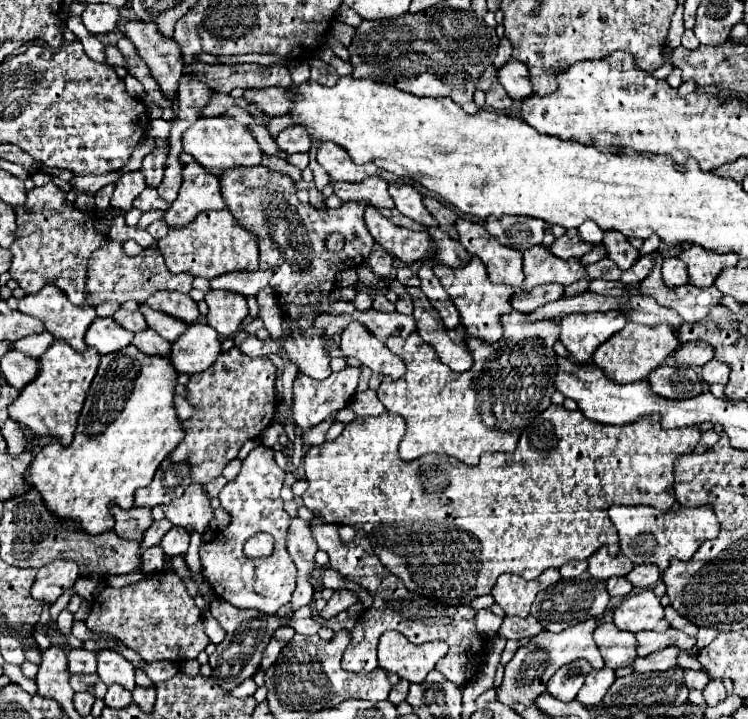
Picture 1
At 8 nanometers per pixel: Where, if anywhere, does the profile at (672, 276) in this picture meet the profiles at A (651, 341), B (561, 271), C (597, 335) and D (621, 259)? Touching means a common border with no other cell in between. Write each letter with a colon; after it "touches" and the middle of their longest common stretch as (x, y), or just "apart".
A: apart
B: apart
C: apart
D: apart

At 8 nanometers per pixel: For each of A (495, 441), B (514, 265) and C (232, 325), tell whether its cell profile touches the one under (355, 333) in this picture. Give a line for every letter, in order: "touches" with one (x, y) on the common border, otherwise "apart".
A: touches (399, 358)
B: apart
C: apart

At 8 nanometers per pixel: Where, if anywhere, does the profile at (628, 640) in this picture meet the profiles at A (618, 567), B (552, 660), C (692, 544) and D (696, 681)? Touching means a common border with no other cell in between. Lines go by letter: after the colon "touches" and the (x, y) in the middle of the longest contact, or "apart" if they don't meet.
A: apart
B: touches (598, 648)
C: apart
D: apart

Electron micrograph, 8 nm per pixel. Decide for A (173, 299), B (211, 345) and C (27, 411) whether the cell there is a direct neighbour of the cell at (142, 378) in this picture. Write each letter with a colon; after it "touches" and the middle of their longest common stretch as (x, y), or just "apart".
A: apart
B: touches (173, 365)
C: touches (81, 409)

